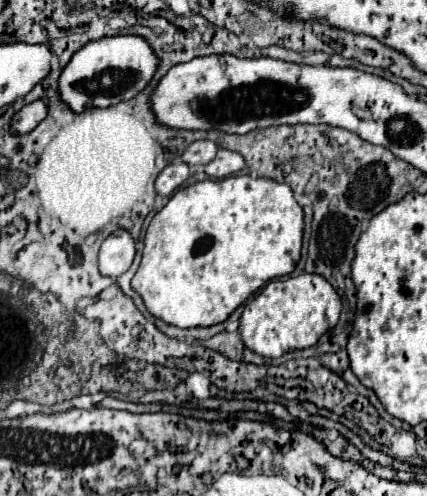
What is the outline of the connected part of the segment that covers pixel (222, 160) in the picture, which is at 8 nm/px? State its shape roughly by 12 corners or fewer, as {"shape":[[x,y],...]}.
{"shape":[[220,147],[206,165],[210,177],[222,179],[244,167],[240,153]]}

